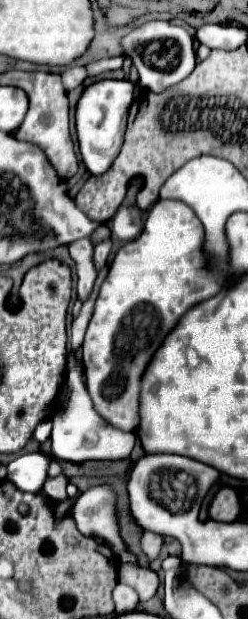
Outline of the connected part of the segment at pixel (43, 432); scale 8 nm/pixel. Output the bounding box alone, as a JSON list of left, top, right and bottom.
[33,420,52,444]

